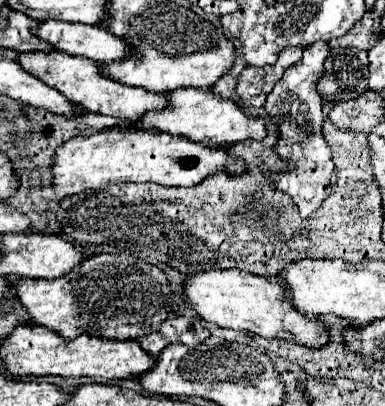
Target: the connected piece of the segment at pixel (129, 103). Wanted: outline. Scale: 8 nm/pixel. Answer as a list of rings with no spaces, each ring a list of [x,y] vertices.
[[[52,51],[52,53],[24,53],[18,55],[20,65],[36,75],[40,81],[44,81],[48,87],[58,89],[62,95],[66,95],[72,103],[84,107],[90,113],[100,113],[108,117],[120,117],[126,121],[138,121],[150,111],[166,109],[168,99],[162,93],[150,93],[140,87],[130,87],[120,81],[112,81],[108,75],[104,75],[104,67],[96,61],[90,61],[86,57],[72,57],[68,53]]]

